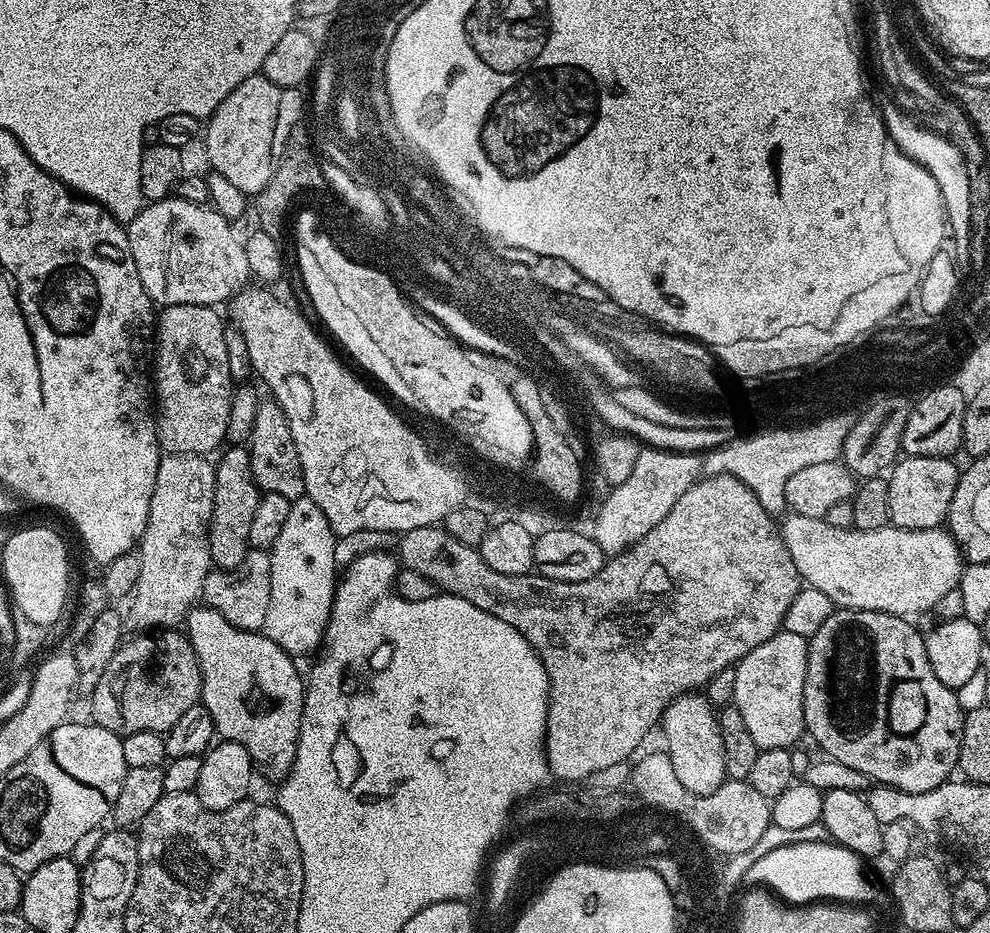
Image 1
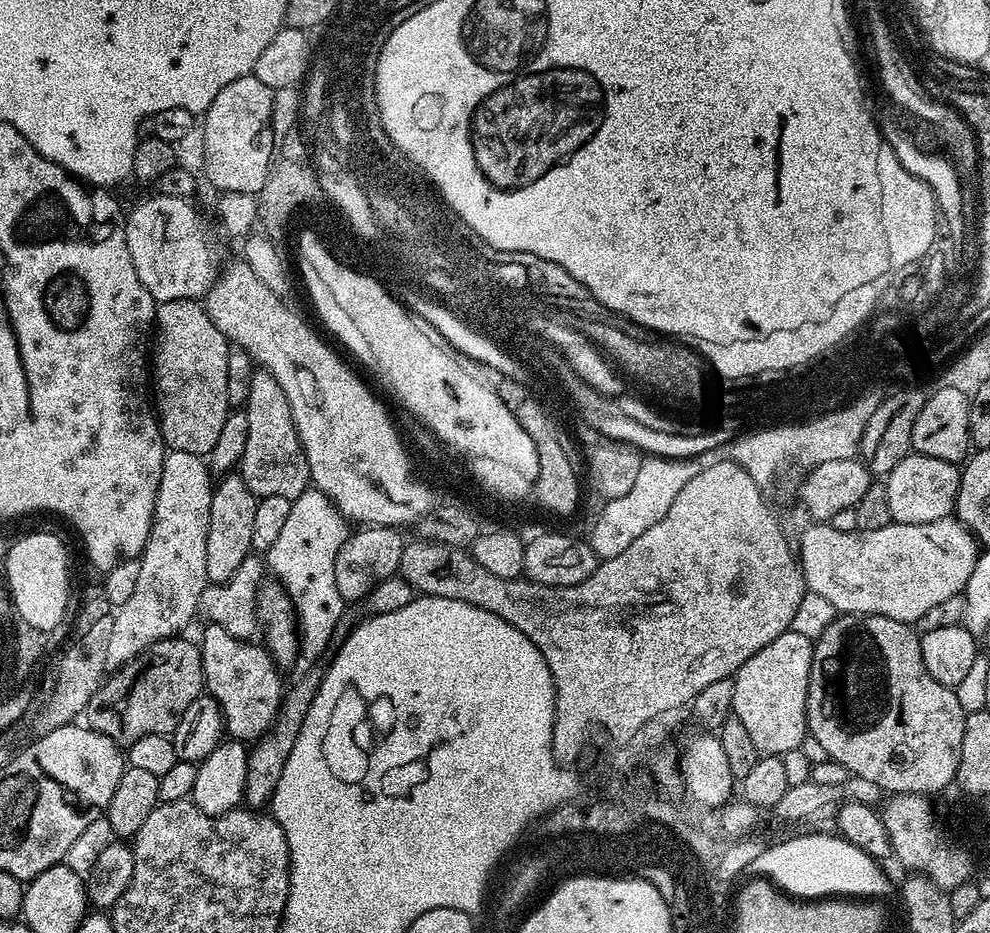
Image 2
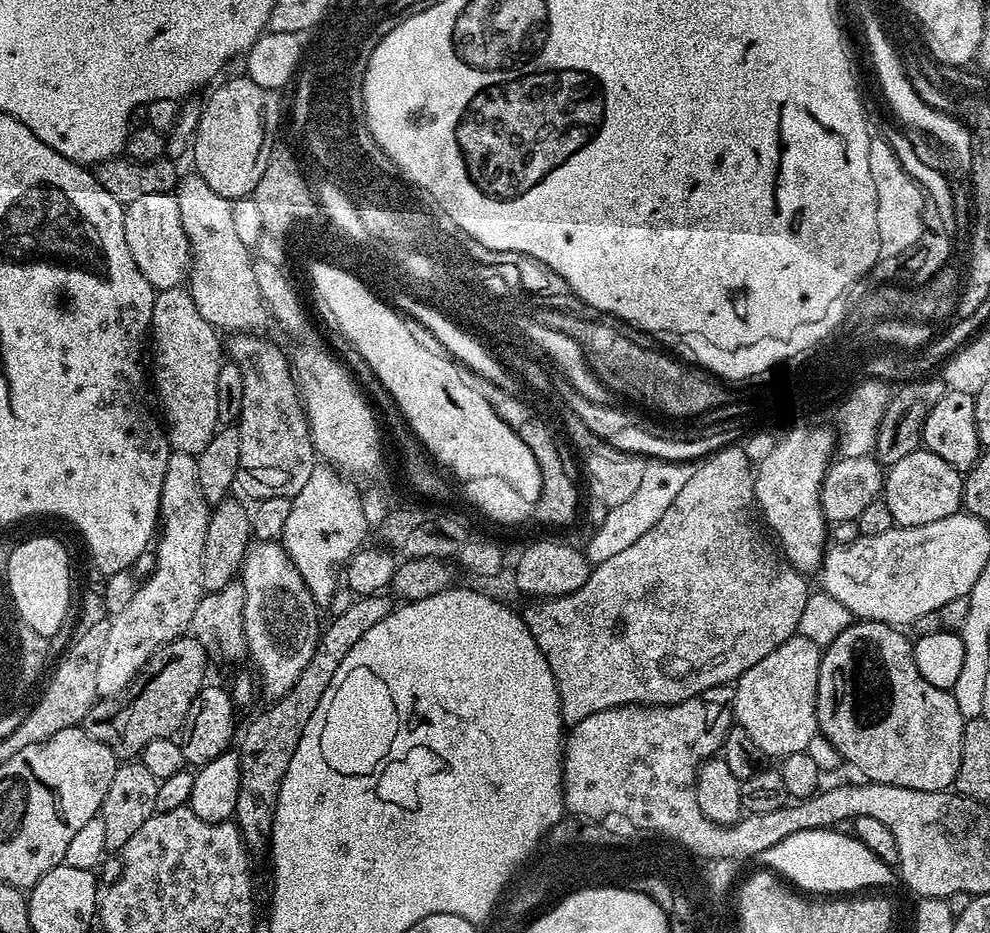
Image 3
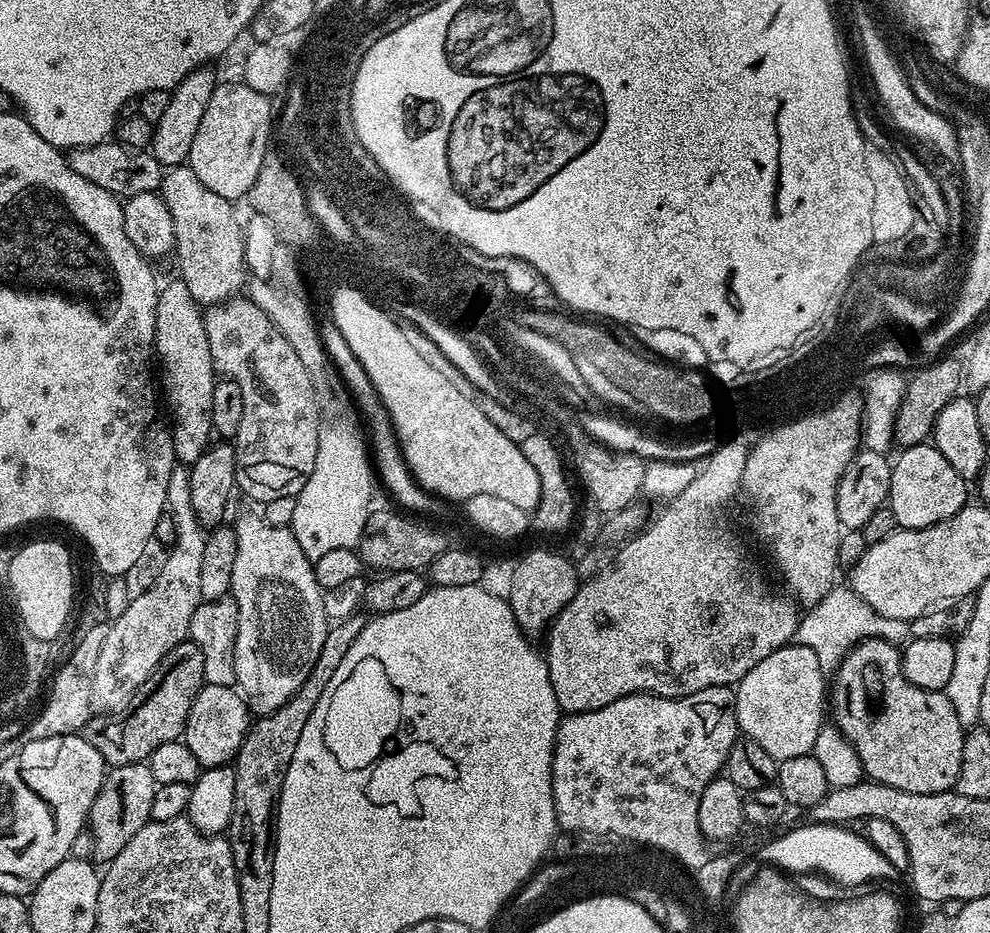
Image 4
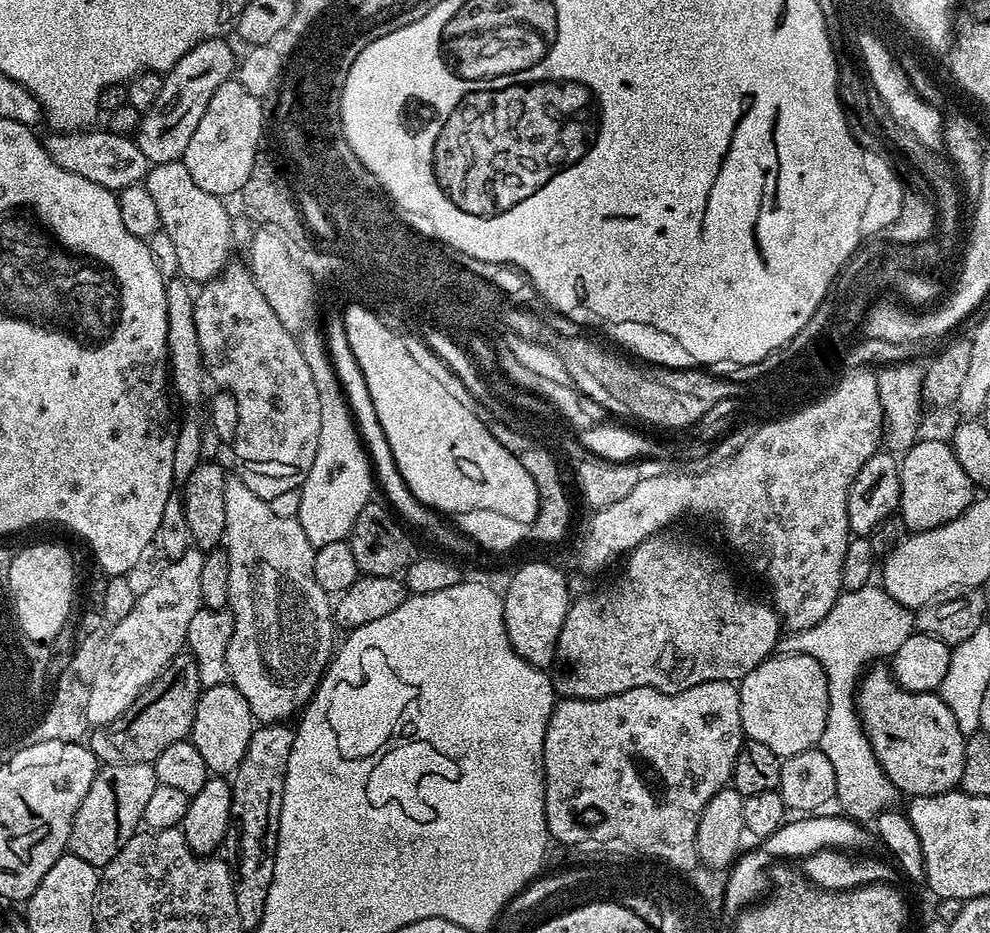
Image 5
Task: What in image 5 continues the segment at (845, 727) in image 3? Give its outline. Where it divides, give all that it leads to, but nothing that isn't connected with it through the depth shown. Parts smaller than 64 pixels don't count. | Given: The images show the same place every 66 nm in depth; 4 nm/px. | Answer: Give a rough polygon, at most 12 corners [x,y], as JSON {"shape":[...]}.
{"shape":[[884,662],[856,689],[882,770],[908,798],[953,791],[965,736],[936,692]]}

